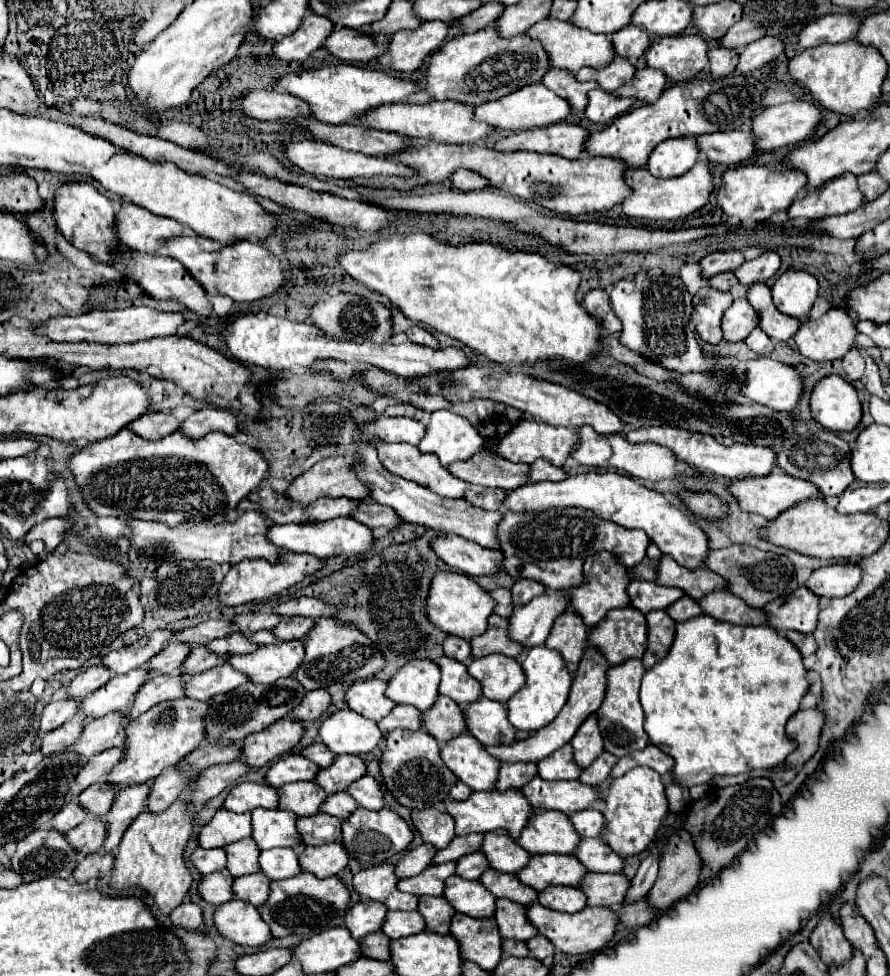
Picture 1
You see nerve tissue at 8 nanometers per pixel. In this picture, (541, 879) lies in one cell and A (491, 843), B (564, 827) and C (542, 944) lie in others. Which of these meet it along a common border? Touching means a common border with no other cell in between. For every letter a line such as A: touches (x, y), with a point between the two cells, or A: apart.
A: touches (524, 864)
B: touches (553, 853)
C: apart

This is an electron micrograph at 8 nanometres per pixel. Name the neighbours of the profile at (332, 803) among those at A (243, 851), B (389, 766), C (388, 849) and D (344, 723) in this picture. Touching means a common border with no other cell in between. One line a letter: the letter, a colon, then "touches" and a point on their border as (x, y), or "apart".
A: apart
B: apart
C: touches (350, 813)
D: apart

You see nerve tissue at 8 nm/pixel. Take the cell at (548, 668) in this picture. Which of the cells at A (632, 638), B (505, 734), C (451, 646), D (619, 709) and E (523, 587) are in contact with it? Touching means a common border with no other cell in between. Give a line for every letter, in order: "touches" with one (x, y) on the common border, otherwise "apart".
A: apart
B: touches (508, 719)
C: apart
D: apart
E: apart

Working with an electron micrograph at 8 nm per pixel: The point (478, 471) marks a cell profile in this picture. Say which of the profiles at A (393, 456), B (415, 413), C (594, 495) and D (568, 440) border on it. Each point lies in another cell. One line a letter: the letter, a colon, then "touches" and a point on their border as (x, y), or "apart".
A: touches (457, 477)
B: apart
C: touches (516, 487)
D: touches (507, 458)

